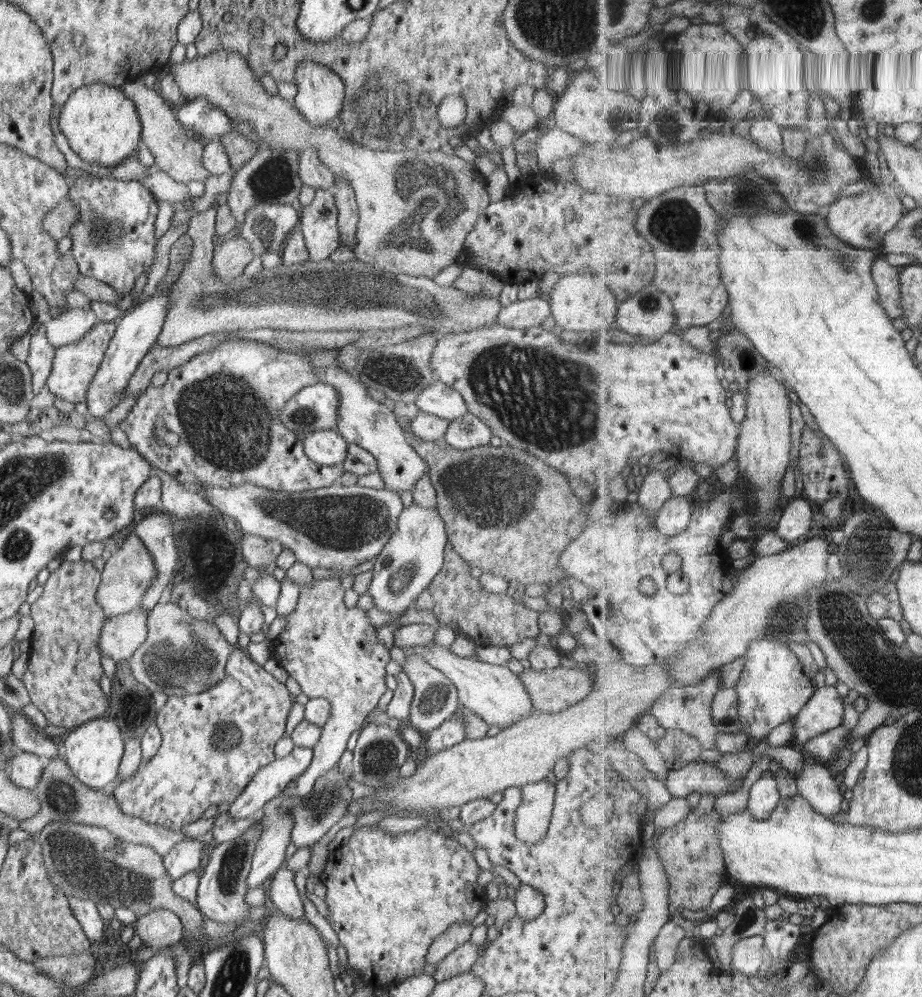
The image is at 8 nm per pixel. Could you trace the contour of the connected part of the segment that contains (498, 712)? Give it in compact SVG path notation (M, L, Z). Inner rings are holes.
M429 644L418 645L418 647L407 646L400 649L408 655L420 655L423 656L434 668L441 670L455 685L457 688L457 698L460 704L466 706L466 709L471 712L476 712L480 715L484 722L491 726L499 726L501 728L506 728L512 726L515 722L524 719L526 716L533 712L533 706L530 700L530 695L525 689L523 682L519 679L519 676L512 673L510 669L506 666L484 663L478 661L476 657L459 657L450 652L450 648L442 647L435 644L435 647L429 647Z

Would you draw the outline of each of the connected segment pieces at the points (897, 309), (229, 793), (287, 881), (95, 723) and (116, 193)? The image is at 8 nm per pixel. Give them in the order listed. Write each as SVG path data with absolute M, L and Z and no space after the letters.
M878 260L874 265L875 279L879 286L881 301L892 318L904 318L902 268L890 264L888 260Z
M236 648L230 655L226 665L226 675L222 680L219 680L212 688L206 689L201 693L190 693L184 696L171 696L168 698L162 709L157 713L157 725L161 732L161 745L156 751L156 754L147 761L141 761L137 771L132 773L127 779L122 779L116 784L113 797L120 805L120 810L124 814L135 816L136 818L145 819L145 822L150 825L161 825L174 831L182 830L182 827L196 822L204 815L204 812L210 806L220 805L227 802L233 803L238 795L243 791L247 784L254 778L254 775L264 766L268 766L274 759L275 743L284 736L286 732L286 718L290 714L292 704L292 694L286 689L286 685L279 682L274 676L268 673L263 666L256 664L247 654L240 648Z
M286 865L276 871L266 885L268 903L284 916L305 918L302 898L294 884L295 875Z
M98 717L67 731L62 737L61 747L73 776L98 791L108 786L110 782L118 780L117 774L125 749L125 740L126 737L122 734L121 728L118 728L114 718Z
M74 176L69 183L70 194L64 199L72 199L79 208L81 218L73 224L69 234L72 234L72 252L79 265L80 272L96 280L109 284L119 297L126 298L134 288L134 282L144 272L147 276L154 262L154 248L158 239L154 239L154 221L158 212L158 197L137 180L114 180L109 177Z

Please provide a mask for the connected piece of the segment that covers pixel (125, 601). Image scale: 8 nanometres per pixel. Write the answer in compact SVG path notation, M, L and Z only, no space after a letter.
M130 534L118 551L111 554L101 572L101 581L95 597L98 604L104 609L107 618L126 614L135 607L140 607L143 596L157 577L155 562L149 550L138 535Z

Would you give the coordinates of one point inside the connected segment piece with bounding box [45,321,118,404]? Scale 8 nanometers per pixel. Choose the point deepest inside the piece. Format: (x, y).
(74, 366)

